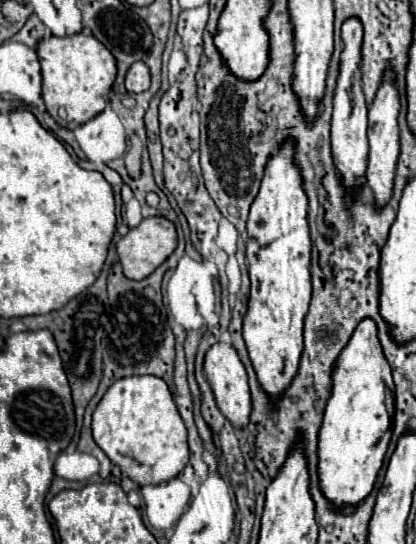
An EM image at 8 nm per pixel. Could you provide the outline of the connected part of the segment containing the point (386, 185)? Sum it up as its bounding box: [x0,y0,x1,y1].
[367,73,399,207]

